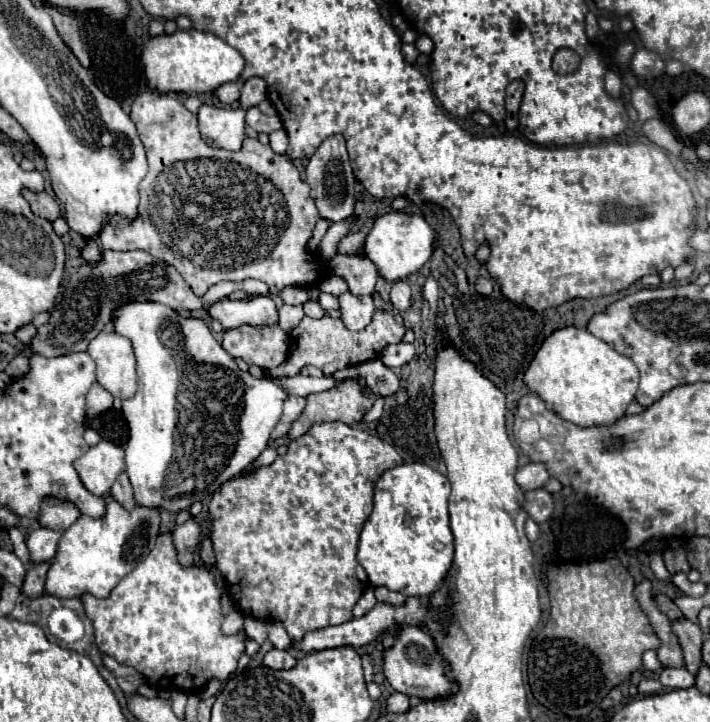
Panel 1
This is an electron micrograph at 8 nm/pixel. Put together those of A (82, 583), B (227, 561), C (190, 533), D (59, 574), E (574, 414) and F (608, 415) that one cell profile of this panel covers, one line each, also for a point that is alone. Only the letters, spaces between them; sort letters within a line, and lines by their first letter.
A D
B
C
E F

